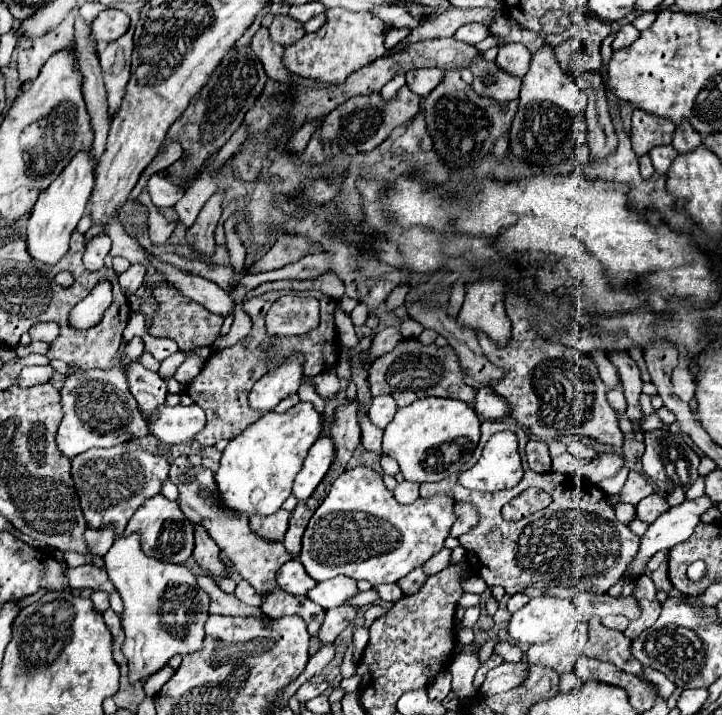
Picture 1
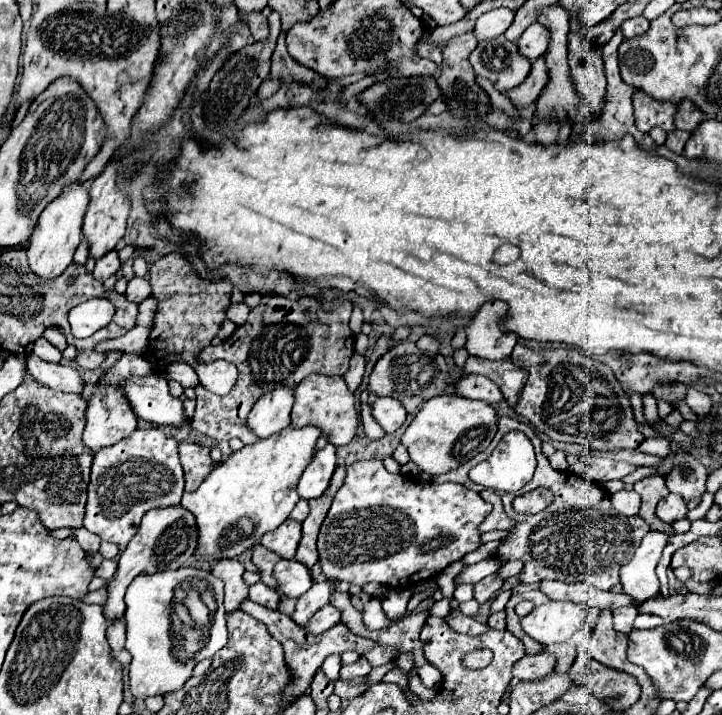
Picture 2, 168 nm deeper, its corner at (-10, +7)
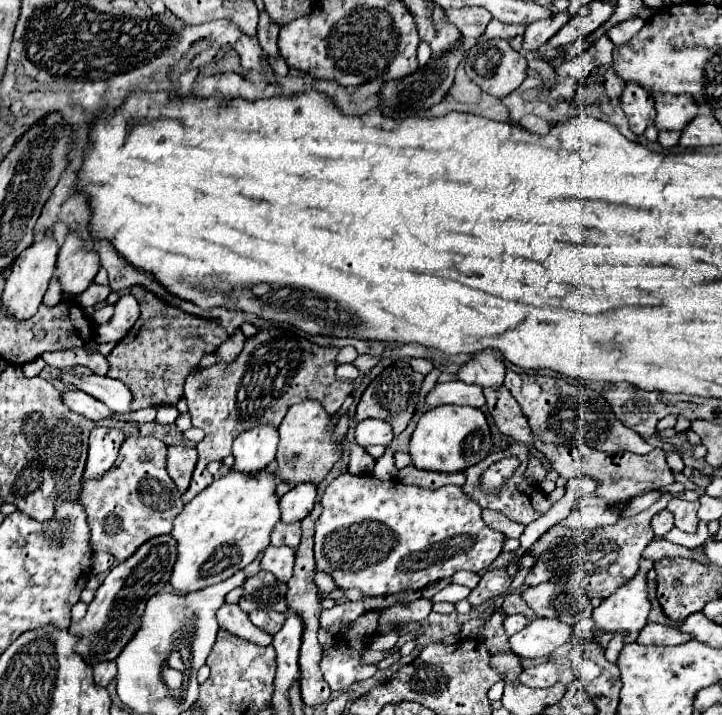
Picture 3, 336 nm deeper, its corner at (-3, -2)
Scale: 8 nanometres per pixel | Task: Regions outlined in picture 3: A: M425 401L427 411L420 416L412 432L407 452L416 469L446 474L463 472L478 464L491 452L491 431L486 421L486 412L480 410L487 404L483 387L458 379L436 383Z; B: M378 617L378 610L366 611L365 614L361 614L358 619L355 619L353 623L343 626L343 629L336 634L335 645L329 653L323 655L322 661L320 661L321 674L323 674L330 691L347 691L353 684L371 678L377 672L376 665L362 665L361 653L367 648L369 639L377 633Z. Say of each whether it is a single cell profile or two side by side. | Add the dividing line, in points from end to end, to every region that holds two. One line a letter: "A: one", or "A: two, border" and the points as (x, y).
A: two, border (427, 408), (452, 403), (469, 405), (479, 409)
B: one

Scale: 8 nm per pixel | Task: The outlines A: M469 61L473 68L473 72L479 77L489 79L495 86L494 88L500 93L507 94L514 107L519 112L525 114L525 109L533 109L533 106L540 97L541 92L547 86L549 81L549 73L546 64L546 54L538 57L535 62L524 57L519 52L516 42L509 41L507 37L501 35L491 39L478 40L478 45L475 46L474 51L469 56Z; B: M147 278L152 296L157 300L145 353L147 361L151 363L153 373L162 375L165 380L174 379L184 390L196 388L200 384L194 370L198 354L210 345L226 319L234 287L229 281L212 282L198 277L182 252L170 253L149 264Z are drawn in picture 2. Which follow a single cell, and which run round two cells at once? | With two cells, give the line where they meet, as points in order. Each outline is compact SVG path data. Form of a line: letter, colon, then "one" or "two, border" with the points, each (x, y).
A: two, border (532, 62), (525, 78), (506, 93)
B: two, border (193, 366), (175, 361), (170, 363), (162, 374)

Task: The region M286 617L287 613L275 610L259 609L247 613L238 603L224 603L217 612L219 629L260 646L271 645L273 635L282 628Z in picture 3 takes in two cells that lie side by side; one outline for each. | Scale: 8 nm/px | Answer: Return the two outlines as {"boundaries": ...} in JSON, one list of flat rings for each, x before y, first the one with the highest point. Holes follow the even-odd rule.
{"boundaries":[[[224,603,218,609,217,621,219,629,236,634,240,638,251,640,255,644,260,644,260,646,271,645,273,640,273,635,267,634,252,625,249,613,242,610,238,603]],[[252,610,249,612,252,625,267,634,275,635,282,628,287,613,275,612,275,610]]]}

